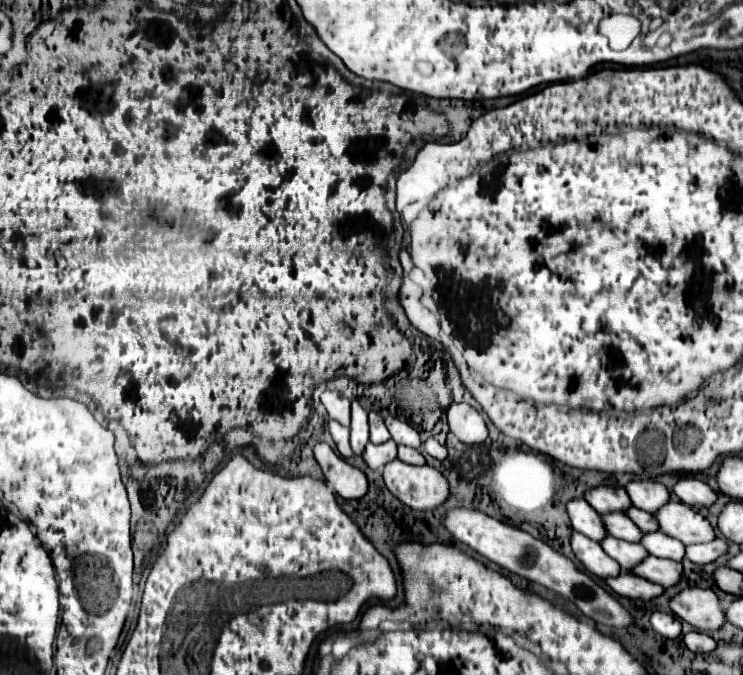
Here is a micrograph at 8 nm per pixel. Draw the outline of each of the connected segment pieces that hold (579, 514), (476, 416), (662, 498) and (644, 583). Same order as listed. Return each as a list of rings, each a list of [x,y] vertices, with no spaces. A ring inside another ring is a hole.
[[[571,499],[567,503],[567,515],[571,519],[571,527],[583,533],[585,537],[601,541],[607,535],[599,513],[595,513],[595,509],[591,509],[591,505],[585,499]]]
[[[455,403],[447,409],[447,419],[451,431],[457,435],[463,443],[483,443],[489,437],[487,423],[483,419],[483,413],[469,403]]]
[[[635,479],[629,481],[625,485],[627,495],[631,497],[631,503],[637,509],[643,509],[647,513],[655,513],[655,509],[659,509],[663,503],[667,503],[671,499],[667,487],[659,481],[651,481],[651,479]]]
[[[621,573],[617,577],[607,577],[605,583],[621,597],[627,597],[627,599],[643,599],[643,601],[649,601],[657,595],[663,593],[663,587],[661,585],[655,585],[643,577],[637,577],[637,575],[631,575],[631,573]]]

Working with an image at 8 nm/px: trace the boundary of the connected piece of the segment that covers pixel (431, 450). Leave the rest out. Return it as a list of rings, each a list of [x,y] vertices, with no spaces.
[[[427,439],[427,441],[423,443],[423,449],[425,449],[431,457],[435,457],[435,459],[445,459],[445,457],[447,457],[447,449],[445,449],[441,443],[437,443],[435,439]]]

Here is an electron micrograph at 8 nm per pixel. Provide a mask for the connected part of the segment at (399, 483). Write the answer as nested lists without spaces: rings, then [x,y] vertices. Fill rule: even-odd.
[[[399,459],[391,461],[383,469],[387,489],[405,505],[417,511],[435,509],[449,495],[447,479],[429,465],[407,465]]]

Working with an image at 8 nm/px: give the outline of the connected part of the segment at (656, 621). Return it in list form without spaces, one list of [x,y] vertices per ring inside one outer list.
[[[655,611],[649,621],[651,621],[651,627],[653,627],[659,635],[663,635],[663,637],[667,637],[667,639],[675,639],[675,637],[679,637],[679,633],[681,633],[681,621],[679,621],[675,615],[671,615],[671,613]]]

